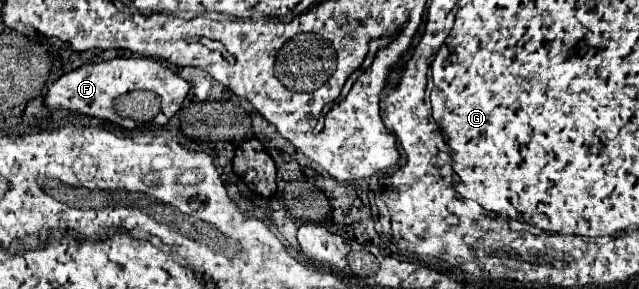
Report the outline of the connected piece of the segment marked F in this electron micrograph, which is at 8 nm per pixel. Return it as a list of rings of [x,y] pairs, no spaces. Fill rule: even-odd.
[[[117,57],[111,61],[101,61],[101,63],[87,63],[75,71],[63,73],[59,79],[55,79],[49,85],[43,105],[47,109],[67,109],[67,111],[75,111],[75,113],[92,118],[106,119],[119,124],[126,130],[132,130],[136,127],[136,122],[132,119],[121,118],[114,109],[111,109],[111,103],[115,97],[119,97],[127,91],[157,91],[157,95],[161,97],[161,113],[153,119],[153,123],[165,125],[181,109],[181,103],[185,101],[189,87],[191,87],[191,83],[187,83],[185,79],[181,79],[179,75],[169,71],[159,61],[153,61],[147,57],[137,57],[137,59]]]

